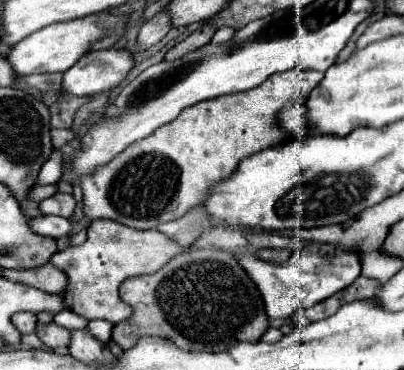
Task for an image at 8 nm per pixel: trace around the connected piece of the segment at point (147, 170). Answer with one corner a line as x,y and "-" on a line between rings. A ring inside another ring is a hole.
291,69
271,75
253,91
223,95
187,107
173,123
129,145
121,155
81,181
83,215
87,219
111,219
135,229
155,229
159,223
179,219
205,199
211,185
229,177
241,159
285,139
285,133
277,127
277,113
285,107
285,101
307,97
319,77
317,71

